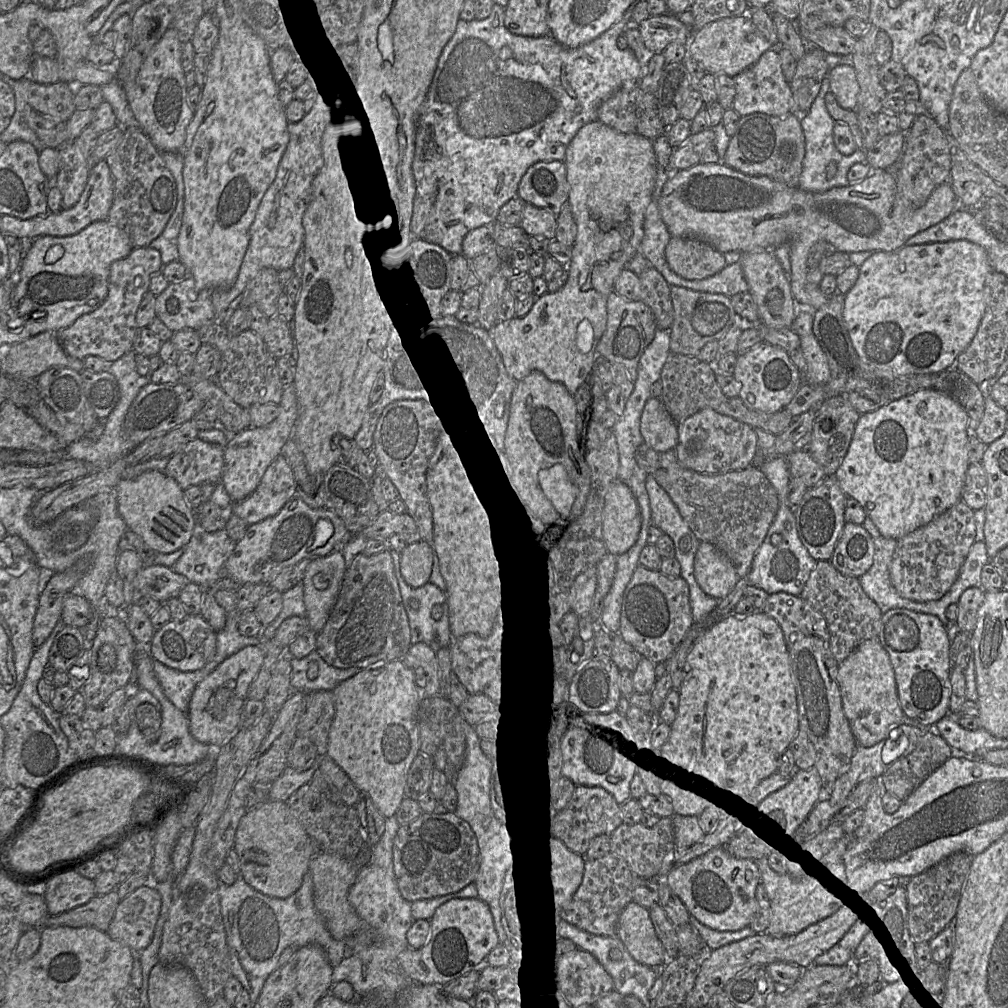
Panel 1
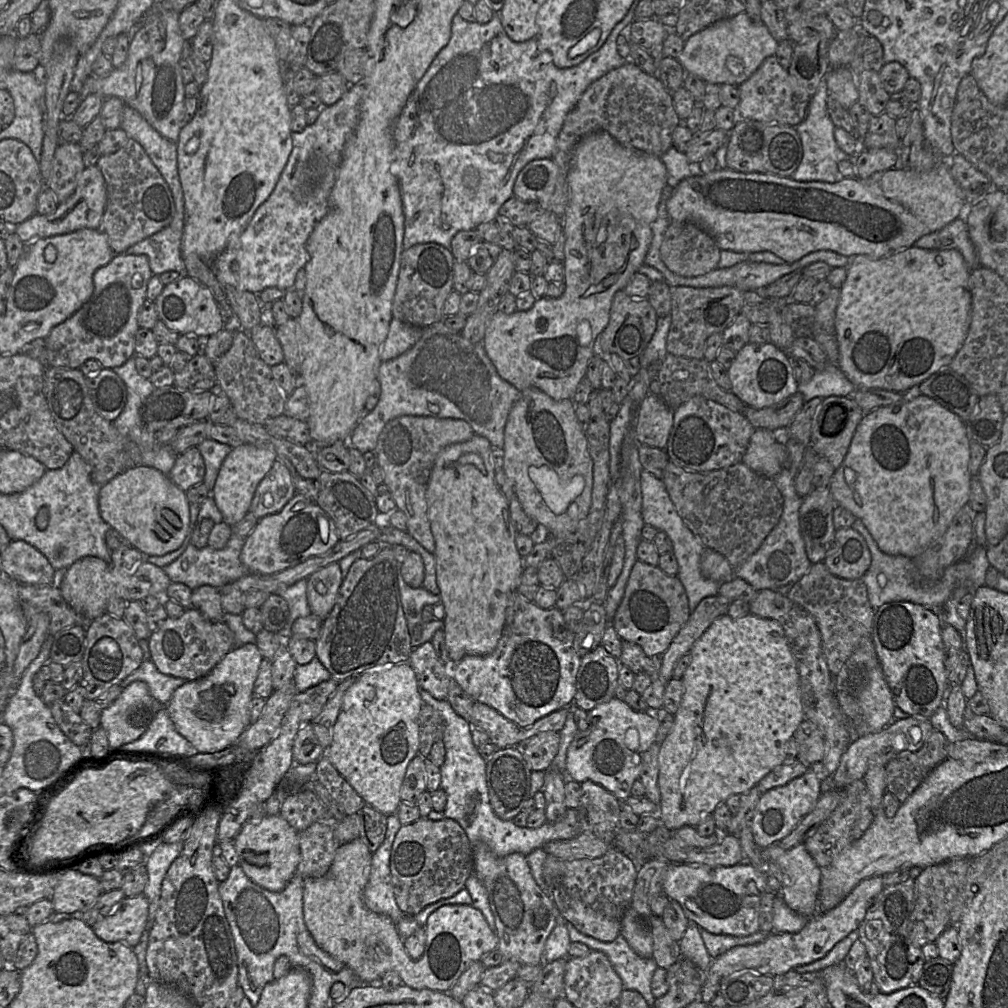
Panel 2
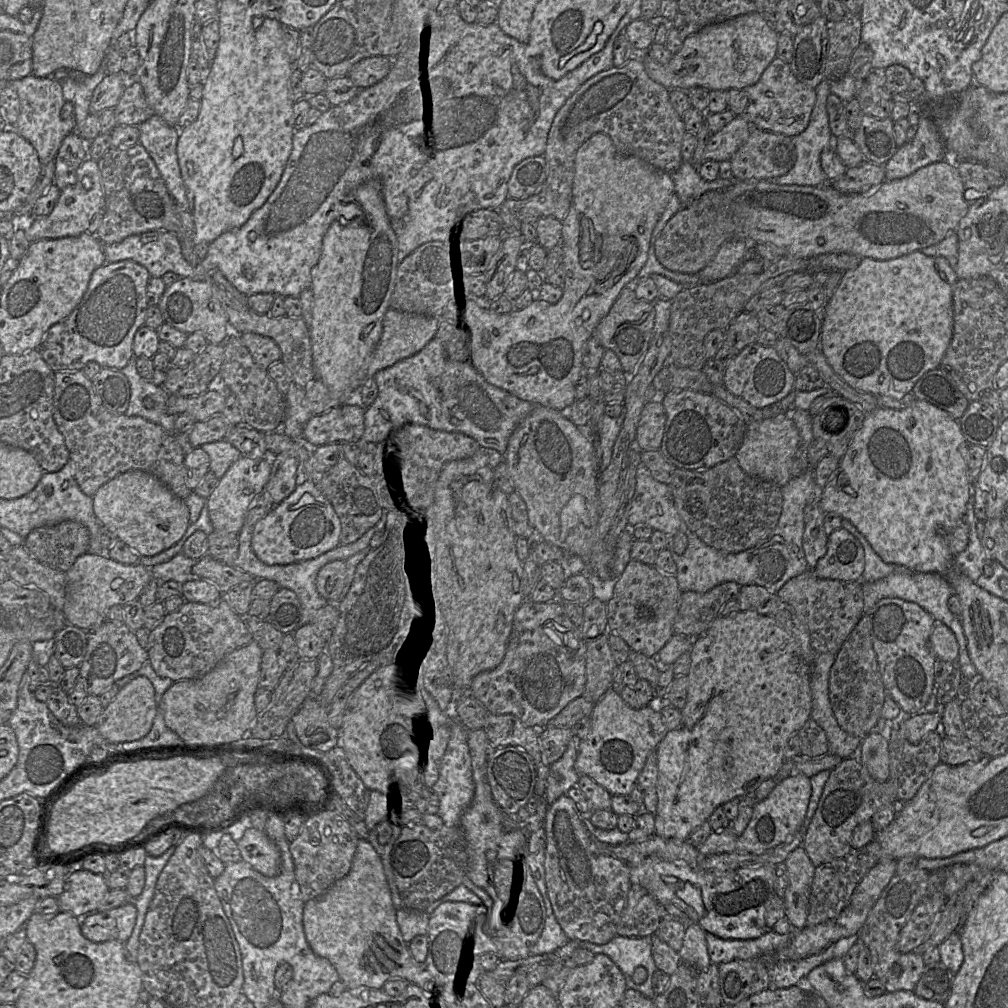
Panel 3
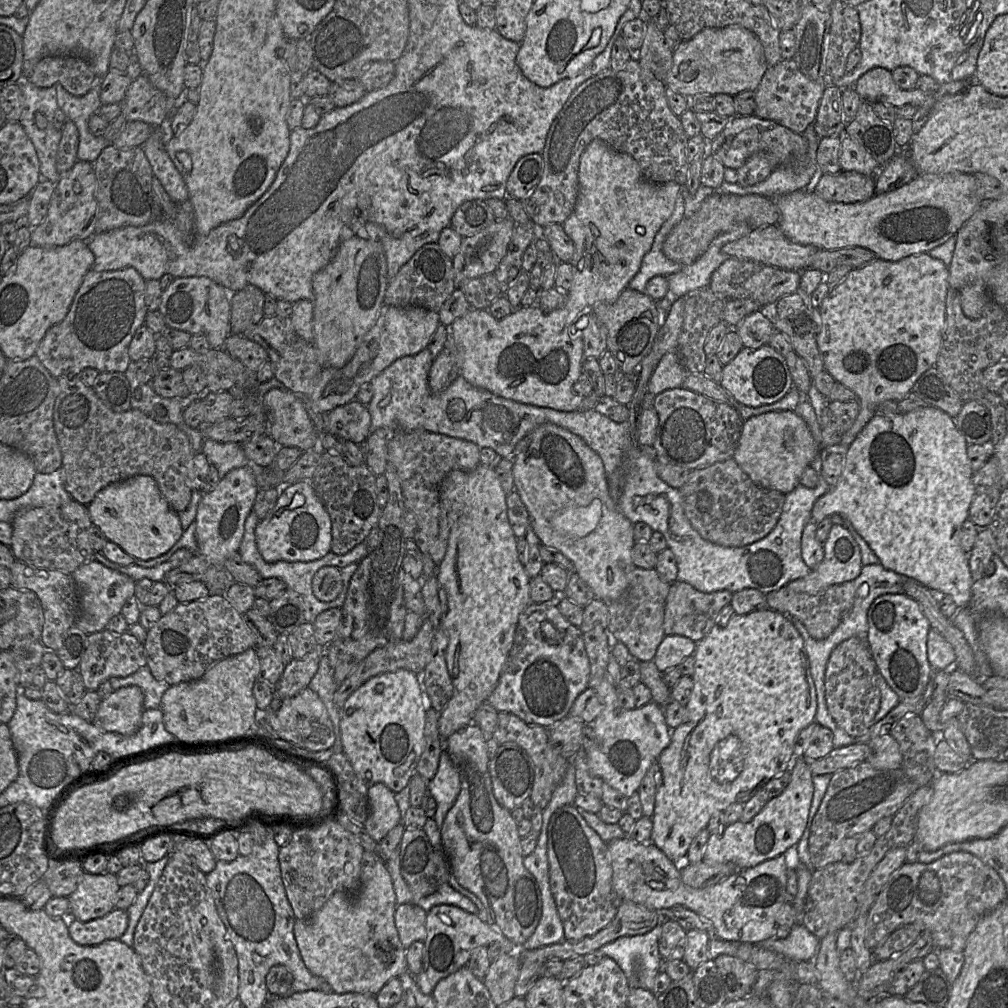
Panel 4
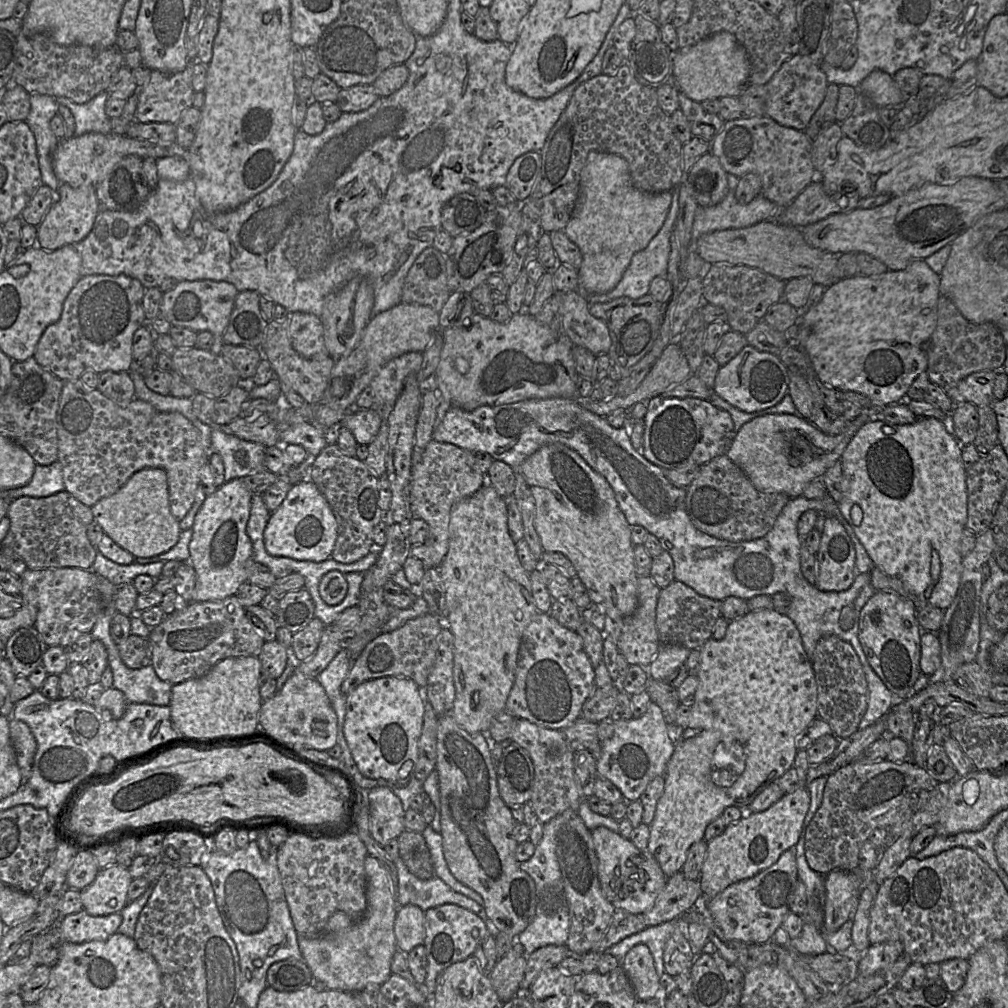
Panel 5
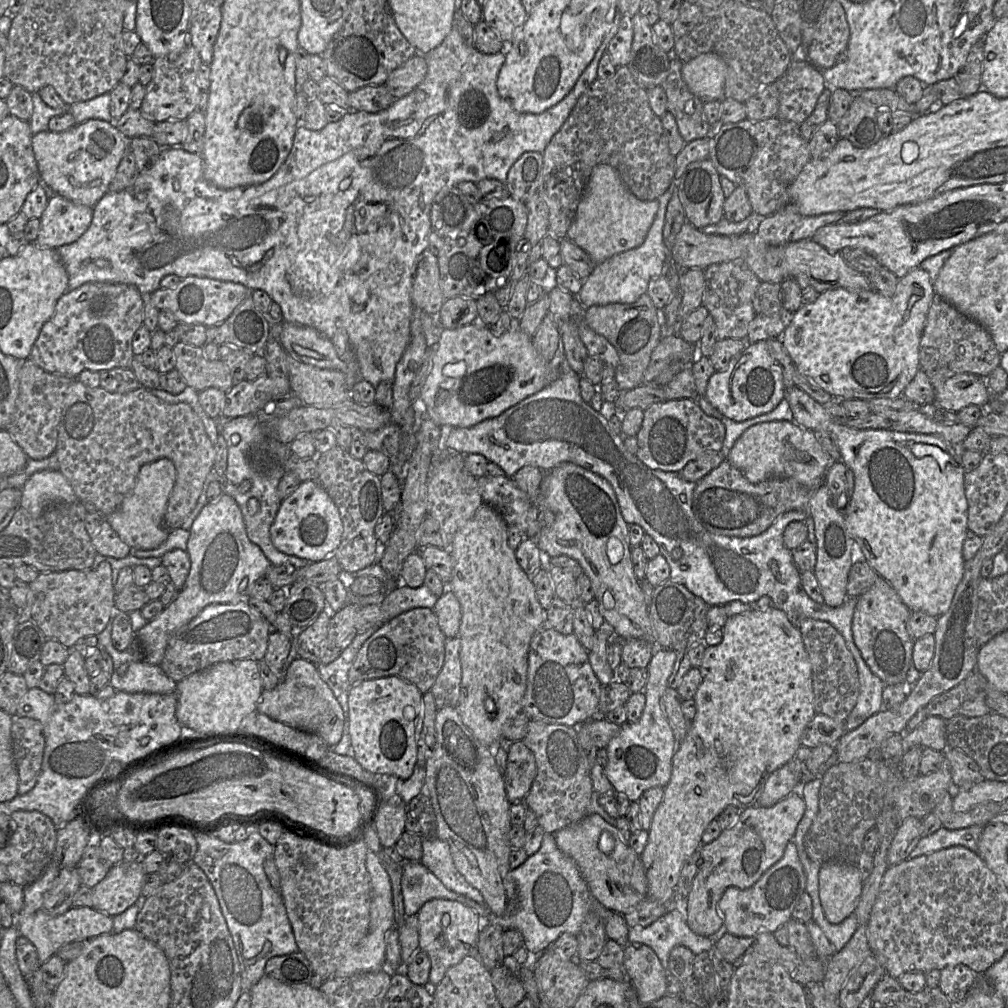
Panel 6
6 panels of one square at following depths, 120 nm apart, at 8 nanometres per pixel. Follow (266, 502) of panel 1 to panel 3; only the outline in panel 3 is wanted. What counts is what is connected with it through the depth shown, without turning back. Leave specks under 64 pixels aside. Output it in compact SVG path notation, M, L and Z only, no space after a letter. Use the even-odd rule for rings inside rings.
M278 454L271 459L271 472L262 493L267 493L274 504L278 505L288 497L297 486L298 461L288 454Z

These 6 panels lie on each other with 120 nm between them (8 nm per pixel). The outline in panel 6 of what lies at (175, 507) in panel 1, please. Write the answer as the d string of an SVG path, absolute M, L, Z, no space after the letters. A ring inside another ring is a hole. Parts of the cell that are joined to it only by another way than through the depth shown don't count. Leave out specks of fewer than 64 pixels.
M162 458L143 465L133 489L126 494L120 506L105 517L120 539L131 549L152 550L167 539L169 529L164 517L175 481L176 469L171 460Z

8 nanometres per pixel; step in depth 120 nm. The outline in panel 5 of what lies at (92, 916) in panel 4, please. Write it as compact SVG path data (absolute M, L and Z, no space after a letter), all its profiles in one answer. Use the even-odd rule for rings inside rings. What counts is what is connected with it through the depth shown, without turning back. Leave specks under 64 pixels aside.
M118 864L100 869L94 882L81 891L83 910L91 916L107 916L120 913L128 904L128 889L132 881L128 868Z

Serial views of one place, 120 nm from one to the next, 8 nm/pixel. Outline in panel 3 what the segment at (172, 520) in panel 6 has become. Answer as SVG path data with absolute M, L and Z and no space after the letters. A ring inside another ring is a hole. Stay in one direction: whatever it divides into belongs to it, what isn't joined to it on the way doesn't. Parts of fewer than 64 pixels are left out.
M82 370L54 372L53 418L63 435L69 451L69 459L75 463L75 477L81 491L93 497L96 491L117 475L129 470L142 470L156 476L178 498L185 500L192 491L186 485L185 452L174 433L139 416L127 416L109 412L96 393L91 380Z

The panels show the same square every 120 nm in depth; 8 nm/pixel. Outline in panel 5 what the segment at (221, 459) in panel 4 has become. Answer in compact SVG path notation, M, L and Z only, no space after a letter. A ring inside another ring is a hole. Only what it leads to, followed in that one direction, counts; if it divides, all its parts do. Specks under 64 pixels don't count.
M212 426L211 442L212 452L222 457L226 482L267 470L264 466L266 447L260 443L226 433L222 426Z

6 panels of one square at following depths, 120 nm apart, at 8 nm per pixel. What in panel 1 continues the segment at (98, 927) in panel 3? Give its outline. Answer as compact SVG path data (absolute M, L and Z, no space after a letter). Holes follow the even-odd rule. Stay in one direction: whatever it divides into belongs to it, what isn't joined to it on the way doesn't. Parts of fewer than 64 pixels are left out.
M139 887L120 900L107 935L133 951L143 951L152 942L161 905L161 895L156 889Z

